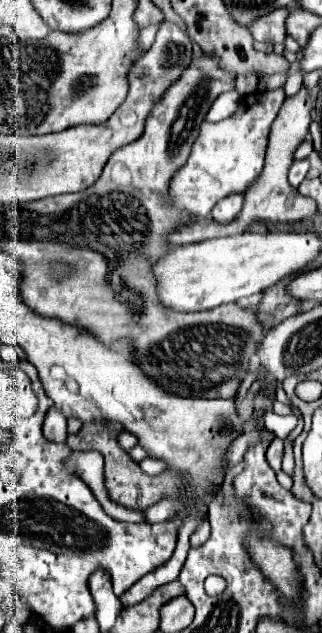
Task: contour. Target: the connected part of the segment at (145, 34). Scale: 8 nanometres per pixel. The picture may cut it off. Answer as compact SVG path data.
M154 24L154 26L148 26L148 28L144 28L144 30L142 30L140 44L144 46L144 50L148 50L148 48L152 46L152 42L154 42L154 36L156 36L156 32L158 32L158 28L160 28L160 24Z

